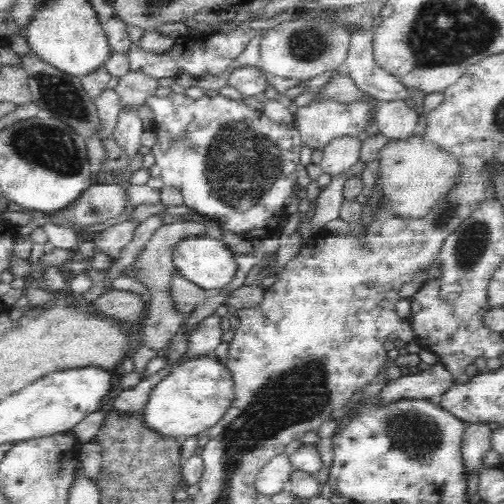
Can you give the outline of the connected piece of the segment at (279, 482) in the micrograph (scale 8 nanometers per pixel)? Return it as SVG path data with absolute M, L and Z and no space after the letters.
M288 454L274 456L260 470L260 474L256 478L255 489L260 494L272 497L286 488L293 472L294 469Z

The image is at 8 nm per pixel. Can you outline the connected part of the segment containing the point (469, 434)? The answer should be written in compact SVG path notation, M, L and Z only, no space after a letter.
M487 423L466 424L461 452L463 465L467 471L467 478L473 471L482 472L486 466L483 463L485 454L492 450L492 430Z

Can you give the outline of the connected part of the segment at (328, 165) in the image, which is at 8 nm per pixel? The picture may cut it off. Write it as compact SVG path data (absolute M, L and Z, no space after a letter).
M340 137L331 140L324 148L323 157L320 162L322 172L336 176L346 172L350 166L359 160L361 144L357 137Z

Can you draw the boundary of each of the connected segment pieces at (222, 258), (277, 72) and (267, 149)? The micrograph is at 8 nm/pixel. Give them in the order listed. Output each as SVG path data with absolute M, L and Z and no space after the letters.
M204 235L182 240L182 243L171 251L170 258L173 259L173 266L180 275L209 293L217 293L224 286L228 286L237 270L236 261L228 246Z
M302 17L282 22L275 28L264 31L263 35L258 67L272 76L299 81L308 80L322 72L343 68L352 38L352 32L344 27Z
M173 92L169 96L164 96L164 98L158 98L155 94L155 96L148 98L147 105L154 113L152 130L156 133L156 141L151 148L155 163L149 168L150 177L160 178L166 186L178 187L182 191L184 204L188 208L192 208L197 214L216 220L226 232L238 234L244 240L266 239L278 232L280 219L286 216L286 198L292 194L292 185L296 181L296 166L300 163L299 151L303 144L294 124L288 128L283 122L270 120L260 110L254 110L242 101L230 100L230 98L225 98L221 94L213 98L205 95L198 100L188 97L186 94L175 94Z

